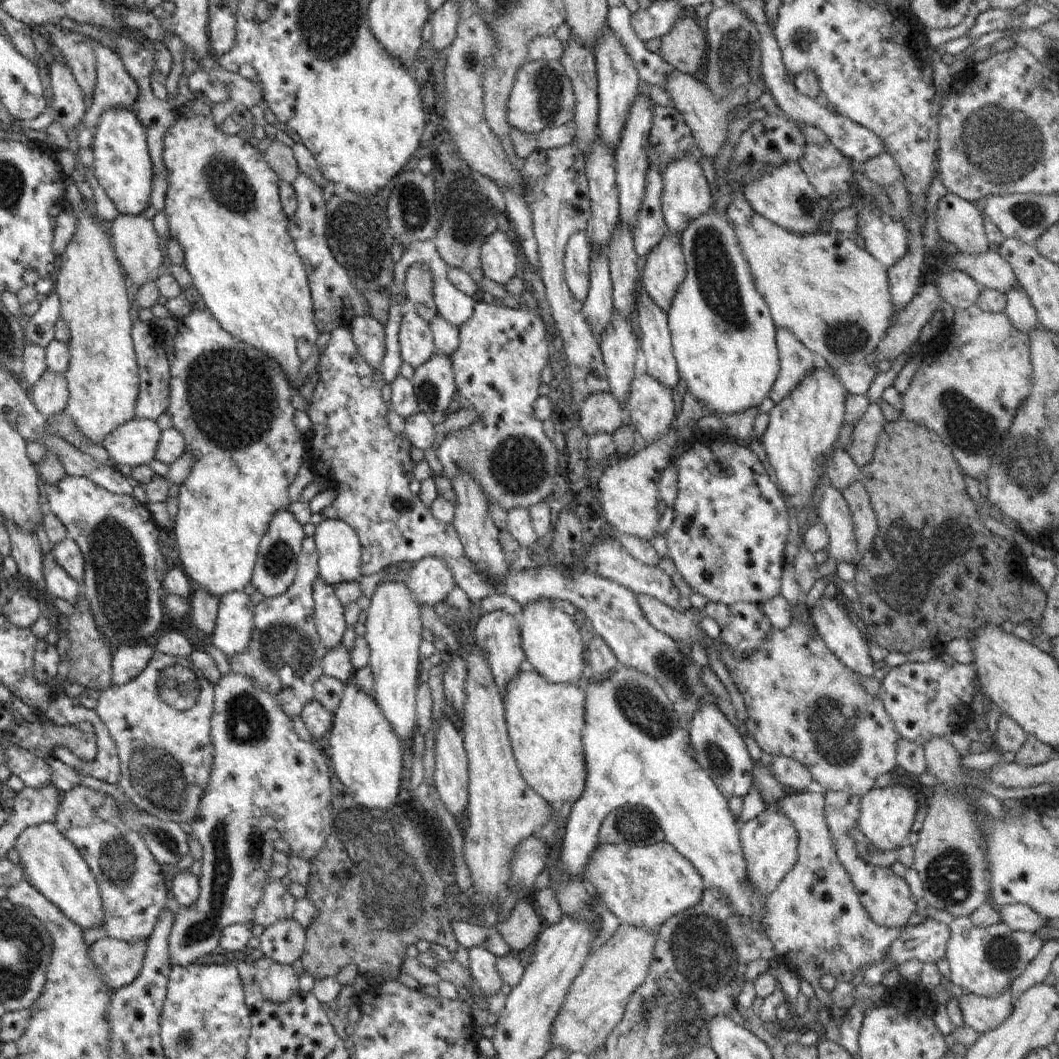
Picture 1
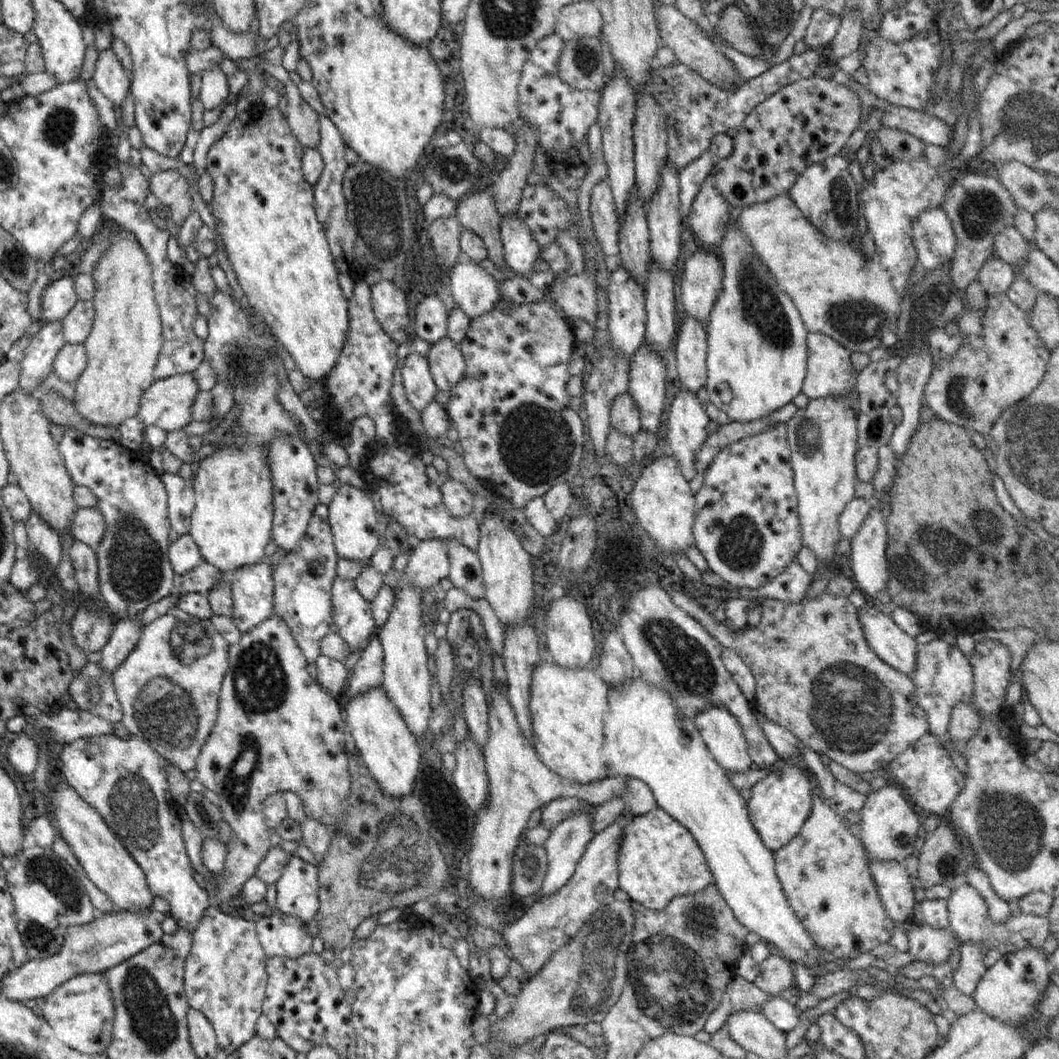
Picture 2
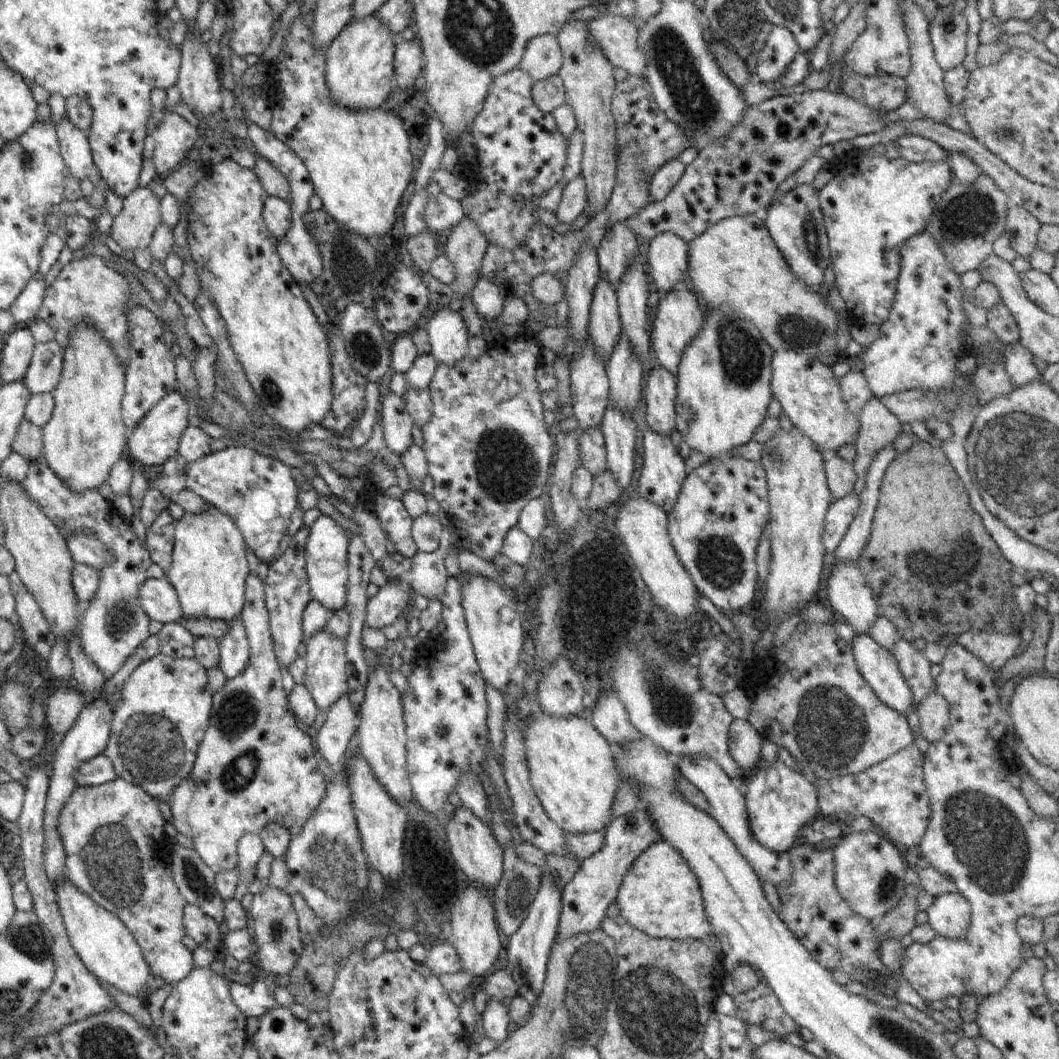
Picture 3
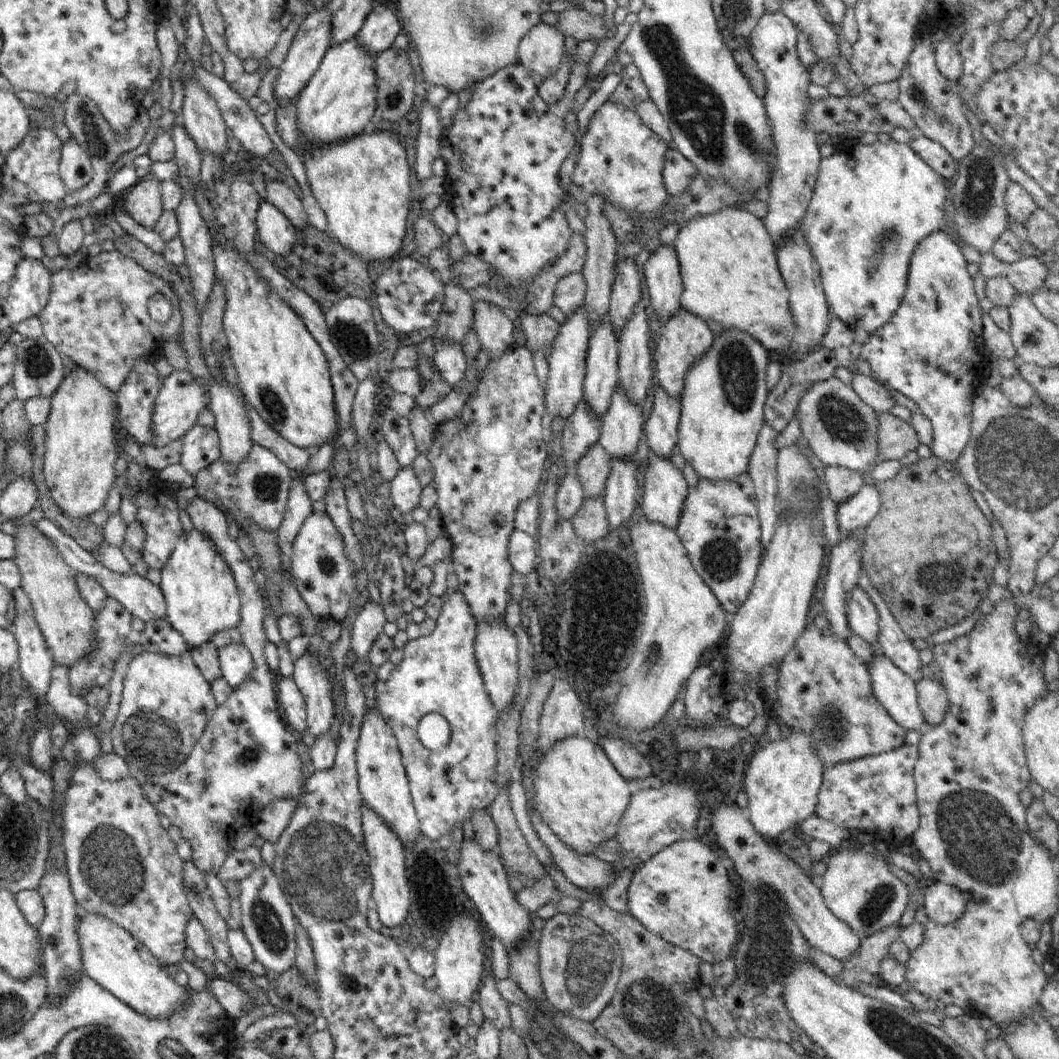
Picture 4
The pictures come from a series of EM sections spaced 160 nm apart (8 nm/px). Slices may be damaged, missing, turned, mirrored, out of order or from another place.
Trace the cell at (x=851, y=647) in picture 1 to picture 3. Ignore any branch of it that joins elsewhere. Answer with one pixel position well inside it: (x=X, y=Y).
(x=879, y=667)

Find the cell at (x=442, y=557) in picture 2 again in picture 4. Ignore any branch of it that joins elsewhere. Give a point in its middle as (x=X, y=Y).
(x=369, y=624)

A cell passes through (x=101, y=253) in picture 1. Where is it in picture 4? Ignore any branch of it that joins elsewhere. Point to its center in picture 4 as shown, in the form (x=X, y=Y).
(x=81, y=445)

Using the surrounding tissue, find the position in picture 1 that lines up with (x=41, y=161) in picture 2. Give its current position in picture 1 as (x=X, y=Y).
(x=1, y=207)

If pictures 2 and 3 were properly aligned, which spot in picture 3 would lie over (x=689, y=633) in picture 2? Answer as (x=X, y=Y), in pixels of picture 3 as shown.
(x=674, y=656)

